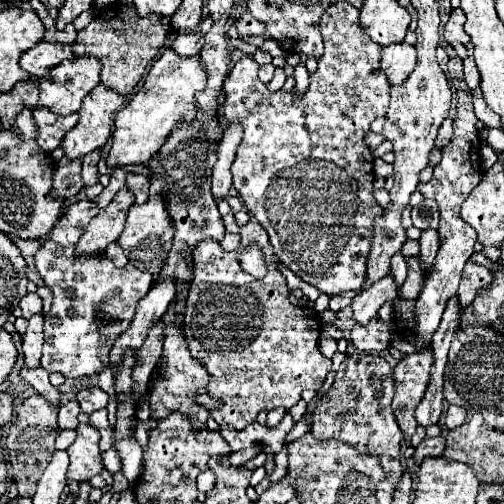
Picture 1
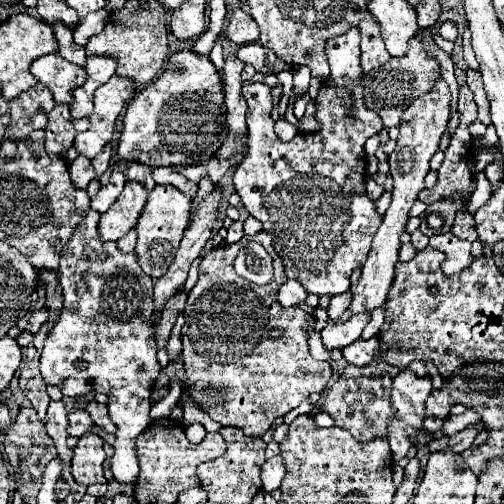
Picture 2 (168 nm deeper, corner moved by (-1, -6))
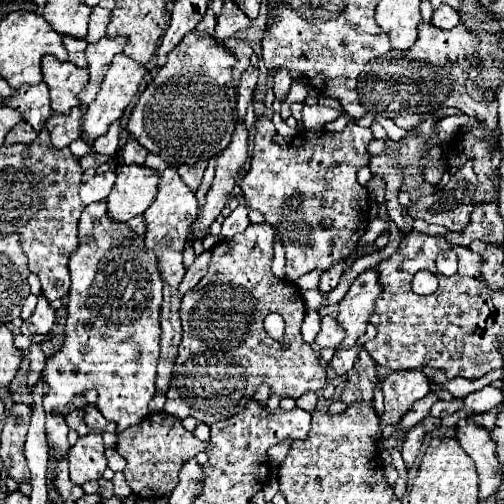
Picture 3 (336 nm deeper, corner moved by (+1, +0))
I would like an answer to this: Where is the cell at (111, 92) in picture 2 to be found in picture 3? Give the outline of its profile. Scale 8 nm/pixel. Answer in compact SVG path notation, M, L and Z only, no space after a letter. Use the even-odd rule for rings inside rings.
M118 54L118 56L112 60L112 64L110 64L110 68L108 68L108 72L106 72L106 78L104 78L104 82L102 82L102 88L100 88L100 92L98 92L98 96L96 96L96 100L88 106L88 110L86 110L86 114L84 114L84 124L82 124L84 134L82 134L82 136L84 136L88 142L104 136L106 130L108 130L108 126L122 116L122 112L124 112L126 106L130 104L132 96L138 92L138 86L140 86L140 82L142 82L142 78L144 78L144 72L146 72L146 70L144 70L142 64L134 62L132 58L124 58L122 54Z

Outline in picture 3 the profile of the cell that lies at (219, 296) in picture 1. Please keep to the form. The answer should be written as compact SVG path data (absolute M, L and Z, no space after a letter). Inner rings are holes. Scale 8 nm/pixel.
M250 224L236 238L224 240L212 248L208 274L182 300L182 342L164 404L164 410L168 414L174 414L182 420L186 416L194 416L198 422L214 424L238 414L246 406L246 402L252 400L260 384L268 384L280 398L288 396L294 400L300 398L304 392L316 392L326 386L326 368L318 364L318 356L300 336L300 326L306 314L302 292L294 282L278 280L272 274L272 248L274 228L270 224ZM270 312L278 312L286 320L286 348L280 342L268 338L262 328L262 322Z

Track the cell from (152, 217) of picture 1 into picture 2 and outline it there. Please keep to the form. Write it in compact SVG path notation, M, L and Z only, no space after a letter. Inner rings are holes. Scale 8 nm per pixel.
M166 184L166 186L156 186L150 196L148 196L148 204L140 214L140 220L136 224L136 232L138 232L138 244L136 244L136 254L138 254L138 262L142 266L142 270L152 276L152 278L160 278L172 264L178 244L184 236L184 230L188 226L190 220L190 196L186 196L184 192L180 192L178 188Z

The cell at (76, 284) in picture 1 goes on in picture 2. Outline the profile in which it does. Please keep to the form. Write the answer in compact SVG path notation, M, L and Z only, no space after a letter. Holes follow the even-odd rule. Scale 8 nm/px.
M90 210L82 224L76 228L70 242L64 246L60 256L60 270L58 280L62 286L64 296L64 310L54 324L40 356L40 374L46 384L58 386L64 396L80 396L84 392L104 392L108 396L108 414L110 420L116 424L116 444L114 444L114 458L112 458L112 472L118 482L136 484L138 478L138 456L136 456L136 438L148 428L152 422L150 418L150 394L154 382L162 370L156 358L156 340L152 340L152 288L154 282L148 278L134 252L124 254L120 252L116 242L102 242L98 236L98 220L100 214Z

